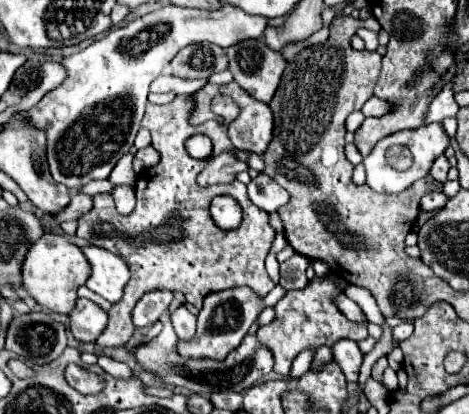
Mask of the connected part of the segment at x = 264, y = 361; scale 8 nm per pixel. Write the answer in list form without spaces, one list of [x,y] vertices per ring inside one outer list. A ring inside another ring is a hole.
[[[166,314],[160,320],[164,324],[164,330],[150,342],[140,344],[134,352],[134,358],[136,358],[136,364],[140,364],[144,370],[152,372],[166,386],[182,386],[182,388],[188,388],[190,392],[196,392],[202,396],[210,396],[210,394],[222,392],[222,390],[242,392],[242,390],[254,386],[262,376],[272,372],[274,360],[272,360],[270,352],[264,352],[262,344],[258,344],[258,340],[256,340],[256,336],[246,336],[242,340],[242,344],[236,350],[232,350],[226,356],[226,360],[222,360],[222,362],[212,360],[212,358],[184,358],[178,352],[180,340],[178,340],[176,332],[172,330],[170,316]]]

